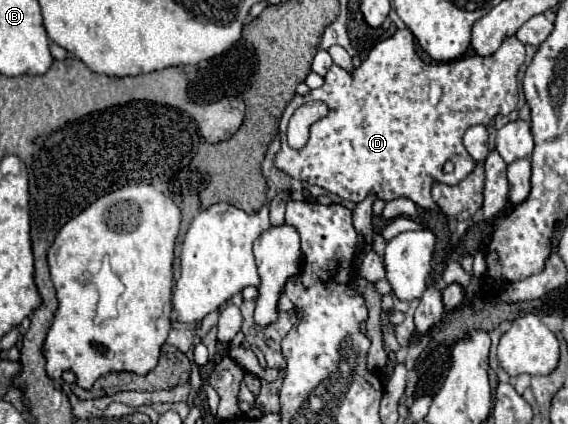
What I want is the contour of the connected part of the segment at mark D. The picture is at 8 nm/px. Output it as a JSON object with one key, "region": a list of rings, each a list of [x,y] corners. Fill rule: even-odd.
{"region":[[[408,28],[396,30],[394,36],[390,36],[390,38],[386,38],[386,40],[381,40],[372,48],[370,54],[368,54],[368,58],[366,58],[358,68],[354,68],[354,70],[342,70],[340,66],[334,64],[334,66],[328,70],[328,74],[324,76],[324,86],[322,86],[322,88],[316,88],[316,90],[312,90],[312,92],[306,94],[306,96],[296,94],[296,96],[292,98],[292,102],[286,106],[286,110],[284,110],[282,118],[280,118],[280,140],[282,140],[282,148],[280,148],[280,152],[276,154],[274,164],[276,164],[278,170],[286,172],[288,176],[292,176],[292,178],[296,178],[296,180],[300,180],[300,182],[316,184],[316,186],[324,188],[326,192],[340,196],[340,198],[346,200],[346,202],[358,204],[358,202],[362,202],[362,198],[368,198],[370,194],[374,194],[376,198],[380,198],[380,200],[384,200],[384,202],[390,202],[390,200],[396,200],[396,198],[410,198],[418,208],[430,210],[430,212],[438,212],[438,206],[436,206],[436,202],[432,200],[432,186],[434,186],[434,182],[440,182],[440,184],[458,184],[458,182],[462,182],[462,180],[474,170],[474,166],[476,166],[476,162],[472,160],[472,156],[468,154],[468,150],[462,146],[462,136],[464,136],[464,132],[466,132],[470,126],[476,126],[476,124],[488,126],[490,120],[494,120],[494,116],[498,116],[498,114],[508,116],[512,110],[516,110],[516,106],[518,106],[518,78],[516,78],[516,76],[518,76],[518,68],[524,64],[524,56],[526,56],[526,54],[524,54],[524,44],[522,44],[516,36],[510,36],[510,38],[506,38],[506,40],[502,42],[502,46],[500,46],[492,56],[486,56],[486,58],[466,56],[466,58],[458,58],[458,60],[452,60],[452,62],[446,62],[446,64],[426,64],[426,62],[418,56],[418,52],[414,50],[414,36],[412,36],[412,32],[410,32]],[[304,100],[324,100],[324,102],[328,104],[330,112],[328,112],[326,118],[322,118],[320,122],[316,122],[316,124],[310,128],[310,138],[308,138],[306,146],[300,148],[300,150],[296,150],[296,148],[290,148],[288,142],[286,142],[286,126],[288,126],[288,120],[290,120],[290,116],[294,114],[294,110],[296,110],[300,104],[304,104]],[[446,162],[452,162],[452,164],[454,164],[454,170],[452,170],[450,174],[444,172],[444,164],[446,164]]]}

